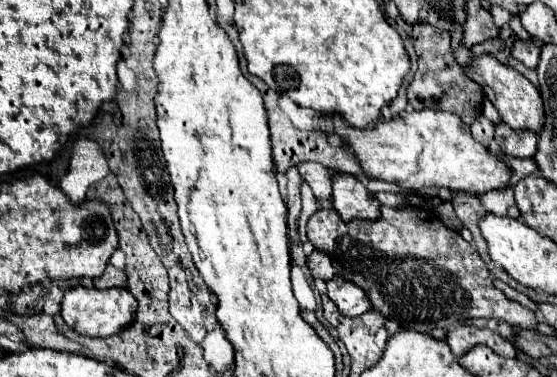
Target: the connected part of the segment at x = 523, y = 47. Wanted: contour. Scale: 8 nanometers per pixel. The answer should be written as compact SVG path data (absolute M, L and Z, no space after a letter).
M515 39L515 41L513 41L513 47L511 47L511 53L513 53L513 57L519 59L525 67L535 69L535 67L537 67L537 61L539 61L541 47L539 47L539 43L535 43L533 39L527 39L527 41Z

